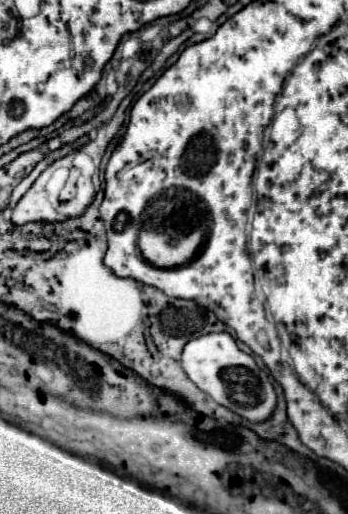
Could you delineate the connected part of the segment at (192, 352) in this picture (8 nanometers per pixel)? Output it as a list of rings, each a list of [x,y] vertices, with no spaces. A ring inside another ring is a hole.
[[[207,333],[197,339],[191,339],[181,357],[187,377],[219,405],[231,409],[251,423],[263,423],[271,419],[277,407],[277,393],[267,373],[261,371],[255,359],[243,353],[229,333]]]

